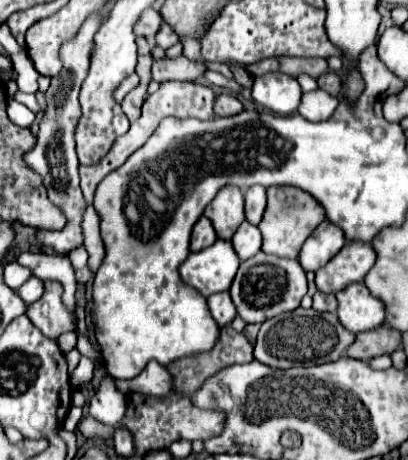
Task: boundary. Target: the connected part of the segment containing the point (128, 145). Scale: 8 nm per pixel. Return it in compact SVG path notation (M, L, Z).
M162 82L160 90L150 94L142 106L142 116L130 124L130 130L120 136L110 152L98 162L98 164L92 164L92 166L80 166L80 188L84 192L84 198L88 202L88 206L92 204L94 200L94 190L96 186L102 182L102 178L106 178L112 170L120 168L130 154L134 154L140 146L146 144L146 140L152 136L152 132L158 128L160 120L166 118L166 116L176 116L176 118L200 118L200 120L212 120L216 118L216 112L214 112L214 102L216 102L216 96L212 90L204 88L204 86L198 86L196 82Z

